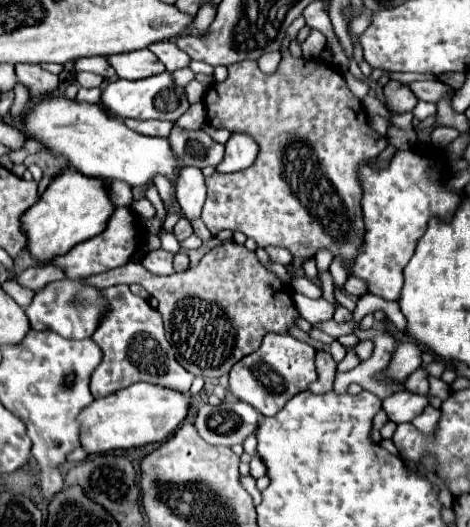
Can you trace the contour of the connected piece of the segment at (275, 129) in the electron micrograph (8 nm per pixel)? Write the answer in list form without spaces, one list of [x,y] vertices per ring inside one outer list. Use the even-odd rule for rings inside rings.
[[[285,47],[281,55],[283,61],[275,75],[265,75],[257,61],[241,61],[229,67],[229,77],[223,83],[215,83],[213,89],[217,95],[211,95],[211,89],[205,95],[207,121],[231,133],[249,133],[259,143],[259,155],[245,170],[225,175],[216,171],[205,179],[207,201],[201,219],[213,237],[221,229],[231,229],[253,237],[259,247],[277,245],[289,249],[295,267],[301,267],[303,259],[311,259],[319,249],[329,249],[333,255],[345,257],[349,271],[365,233],[357,167],[361,161],[377,157],[387,147],[387,139],[383,143],[383,137],[367,125],[363,103],[349,91],[343,75],[331,63],[325,65],[321,59],[293,57]]]

